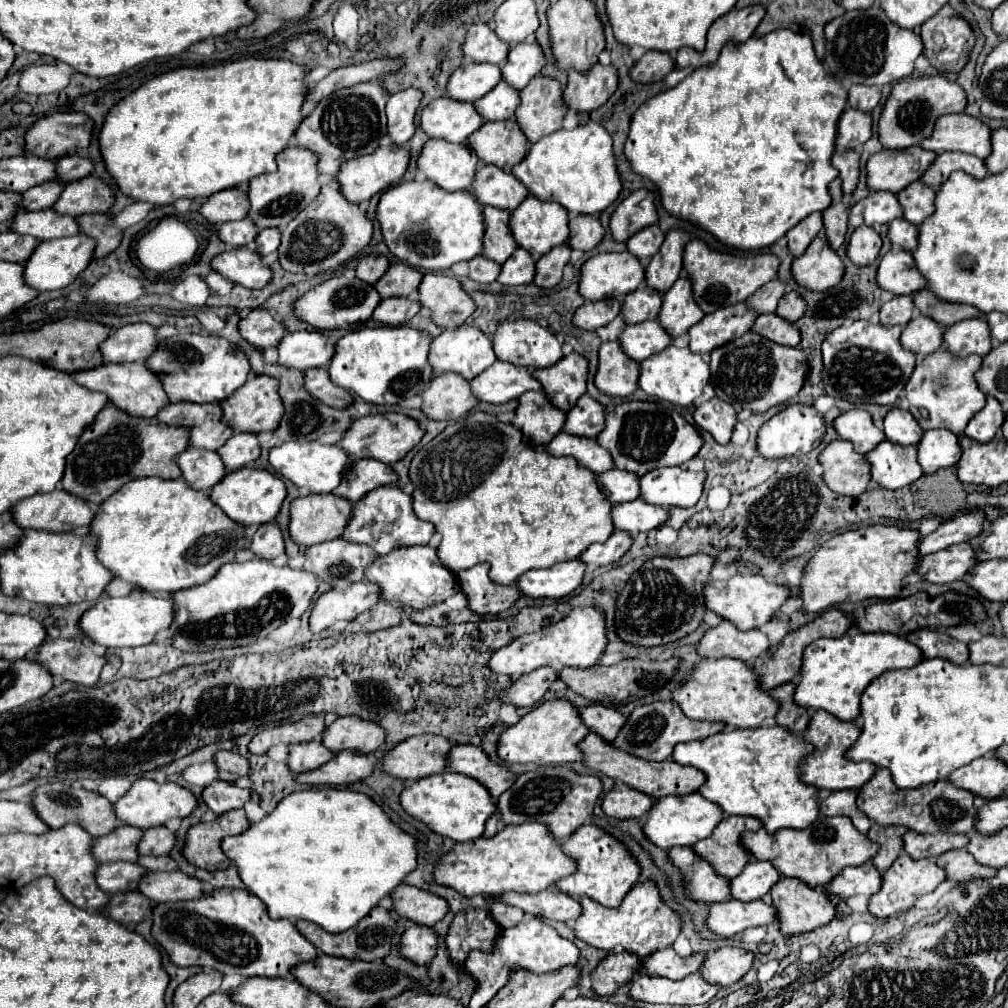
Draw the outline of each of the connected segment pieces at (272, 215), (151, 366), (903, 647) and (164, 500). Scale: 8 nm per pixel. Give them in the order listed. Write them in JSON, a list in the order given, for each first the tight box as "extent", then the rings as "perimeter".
[{"extent":[248,146,320,230],"perimeter":[[[298,146],[284,148],[276,156],[276,164],[278,164],[278,170],[274,174],[262,174],[262,176],[256,176],[256,178],[250,180],[250,188],[248,188],[250,212],[248,212],[248,218],[256,224],[258,230],[264,230],[264,228],[280,228],[282,230],[320,192],[316,156],[312,152],[308,152],[306,148],[298,148]]]},{"extent":[146,334,250,402],"perimeter":[[[176,334],[160,340],[156,350],[148,356],[146,368],[158,374],[170,402],[220,402],[240,388],[250,372],[244,352],[236,350],[228,340],[210,334]]]},{"extent":[794,630,922,720],"perimeter":[[[850,630],[842,638],[820,638],[804,650],[802,678],[796,686],[794,700],[804,708],[822,708],[840,720],[860,716],[860,696],[880,674],[896,668],[912,668],[922,662],[922,652],[904,636],[890,632]]]},{"extent":[90,478,246,592],"perimeter":[[[136,478],[124,484],[112,498],[100,504],[90,532],[98,536],[96,558],[114,578],[130,582],[146,592],[176,592],[208,582],[216,570],[234,560],[246,532],[228,520],[210,502],[206,492],[192,490],[182,478]]]}]

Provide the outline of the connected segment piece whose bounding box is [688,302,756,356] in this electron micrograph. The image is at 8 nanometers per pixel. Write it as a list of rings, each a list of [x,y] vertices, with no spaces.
[[[734,304],[728,308],[718,308],[716,312],[704,316],[694,324],[690,334],[690,350],[700,356],[708,356],[714,348],[728,344],[740,328],[740,336],[746,334],[756,320],[754,312],[748,312],[744,304]]]

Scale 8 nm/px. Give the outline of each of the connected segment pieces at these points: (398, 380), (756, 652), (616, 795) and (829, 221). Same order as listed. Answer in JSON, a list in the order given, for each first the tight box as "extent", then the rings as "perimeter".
[{"extent":[328,326,432,404],"perimeter":[[[410,326],[358,328],[336,342],[328,366],[330,380],[370,404],[396,404],[400,398],[420,394],[428,388],[428,380],[432,378],[432,368],[426,362],[430,342],[424,332]]]},{"extent":[698,622,770,662],"perimeter":[[[722,622],[716,628],[710,628],[698,642],[698,654],[706,658],[742,658],[752,662],[758,656],[764,656],[770,650],[770,640],[760,630],[738,630],[732,622]]]},{"extent":[602,782,654,818],"perimeter":[[[616,782],[614,790],[608,792],[602,800],[604,814],[614,818],[642,818],[644,812],[650,812],[652,806],[654,800],[648,794],[638,792],[622,782]]]},{"extent":[822,178,848,250],"perimeter":[[[834,178],[832,184],[828,186],[832,204],[822,212],[822,220],[824,220],[824,232],[826,238],[830,242],[832,250],[838,250],[844,240],[846,240],[846,230],[848,230],[848,208],[842,206],[840,198],[842,198],[842,190],[840,190],[840,180]]]}]

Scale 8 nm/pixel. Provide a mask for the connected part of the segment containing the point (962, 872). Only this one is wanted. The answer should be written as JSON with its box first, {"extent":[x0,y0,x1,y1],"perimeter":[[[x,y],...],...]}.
{"extent":[936,848,998,882],"perimeter":[[[964,848],[960,850],[950,850],[950,852],[944,852],[942,856],[938,856],[936,864],[940,864],[946,872],[948,872],[948,880],[956,880],[956,882],[966,882],[974,876],[980,876],[980,878],[990,878],[994,876],[998,870],[996,868],[990,868],[990,866],[980,866],[976,864],[974,856]]]}

